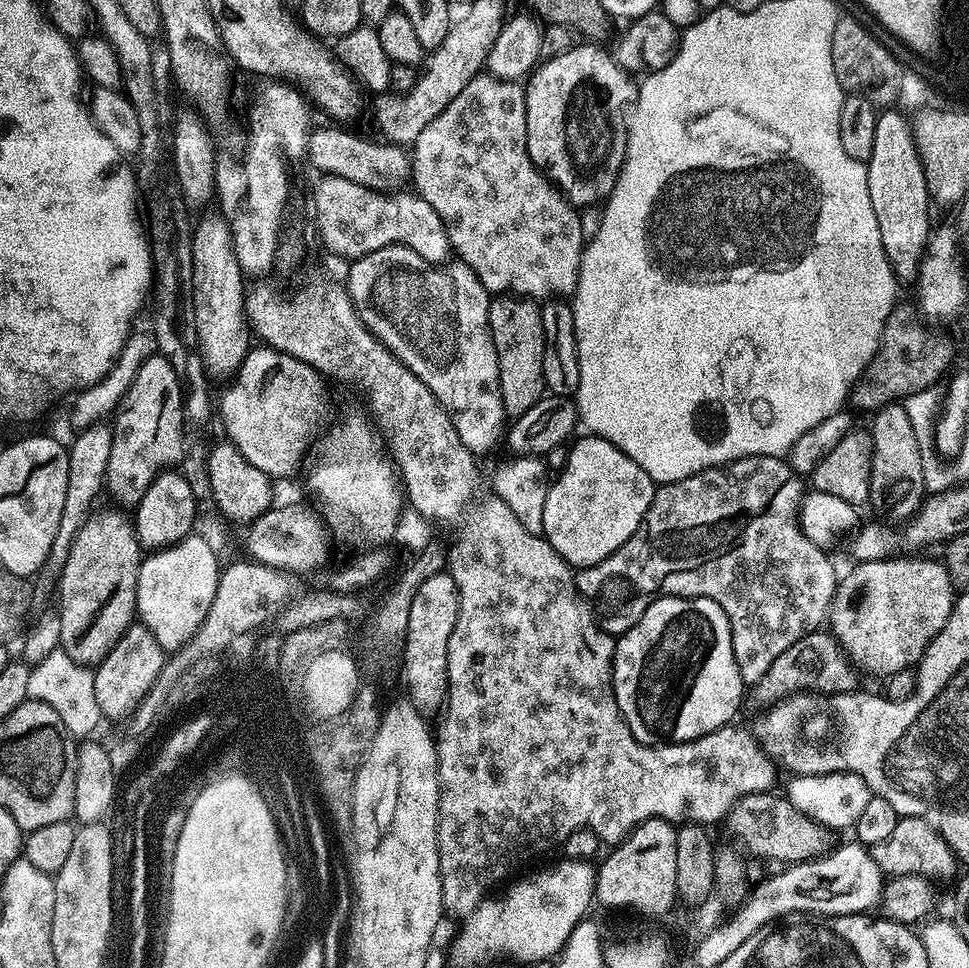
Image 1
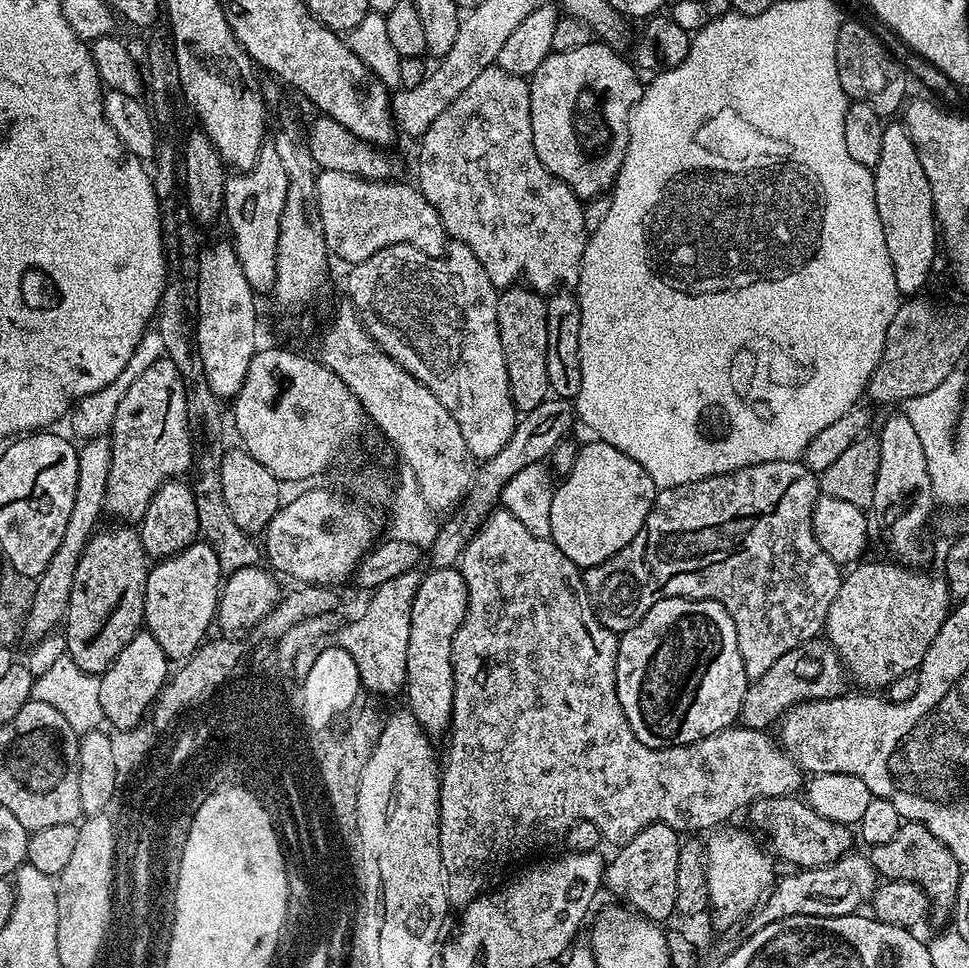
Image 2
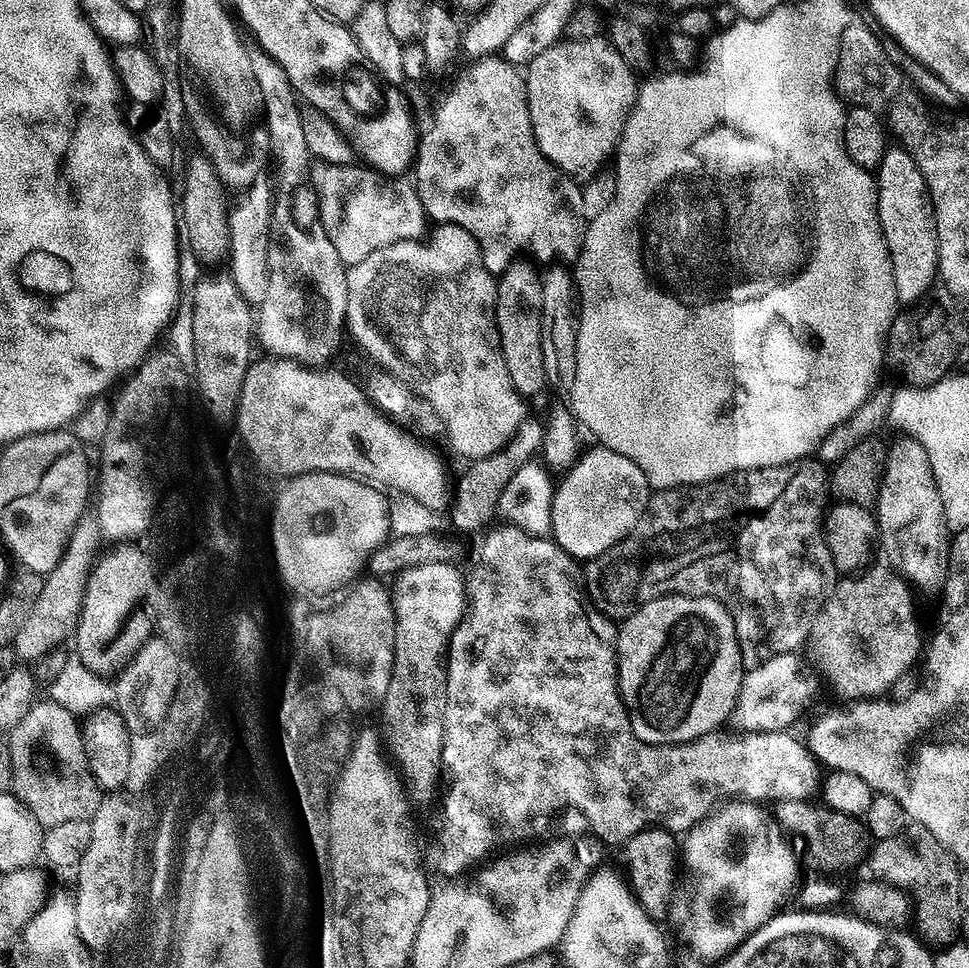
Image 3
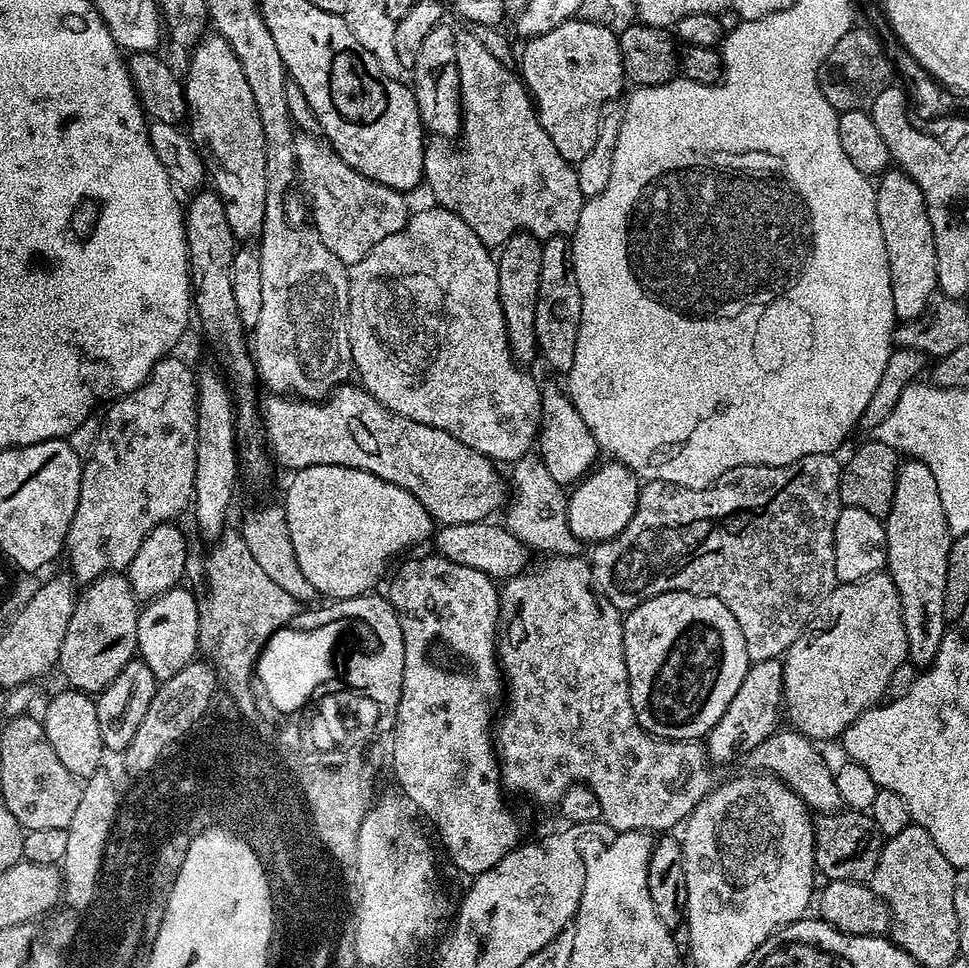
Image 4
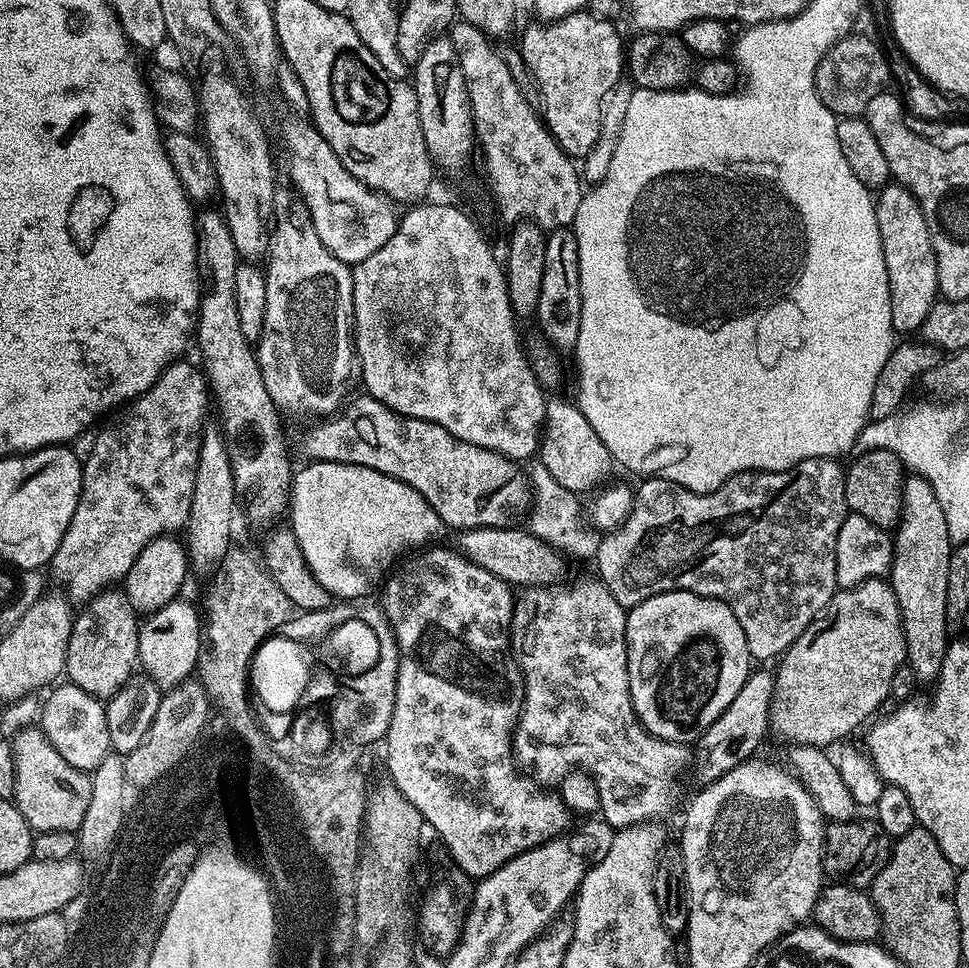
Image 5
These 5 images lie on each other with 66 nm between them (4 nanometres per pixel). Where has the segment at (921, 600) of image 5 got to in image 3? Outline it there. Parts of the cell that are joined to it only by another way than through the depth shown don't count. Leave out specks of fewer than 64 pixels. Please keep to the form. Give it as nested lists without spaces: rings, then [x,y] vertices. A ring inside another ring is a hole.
[[[901,435],[887,449],[884,458],[884,471],[880,480],[880,495],[874,505],[876,531],[878,533],[879,551],[884,551],[887,567],[903,576],[917,593],[943,593],[946,582],[946,566],[948,565],[948,542],[950,533],[946,514],[942,506],[942,494],[938,494],[938,486],[934,482],[934,474],[930,470],[930,458],[926,458],[926,450],[917,440]]]

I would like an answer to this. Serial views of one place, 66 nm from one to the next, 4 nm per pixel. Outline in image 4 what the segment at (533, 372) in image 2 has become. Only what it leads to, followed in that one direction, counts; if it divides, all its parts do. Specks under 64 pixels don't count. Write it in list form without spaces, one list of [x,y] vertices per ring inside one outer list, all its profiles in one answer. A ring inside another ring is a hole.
[[[516,232],[498,252],[498,290],[500,305],[506,322],[510,350],[517,364],[529,366],[538,360],[534,318],[538,310],[538,278],[542,278],[542,250],[544,245],[529,232]]]

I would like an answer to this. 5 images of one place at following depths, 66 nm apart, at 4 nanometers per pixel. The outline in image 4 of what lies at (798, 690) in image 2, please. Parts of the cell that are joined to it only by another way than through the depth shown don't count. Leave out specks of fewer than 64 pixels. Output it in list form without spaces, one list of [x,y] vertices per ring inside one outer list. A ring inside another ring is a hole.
[[[779,659],[755,661],[749,667],[742,686],[738,686],[738,694],[734,694],[730,706],[726,706],[726,714],[718,718],[716,725],[707,734],[707,759],[713,765],[732,764],[739,756],[747,757],[752,753],[767,736],[777,731],[776,719],[779,721],[782,716],[783,694],[784,669],[781,661]]]

